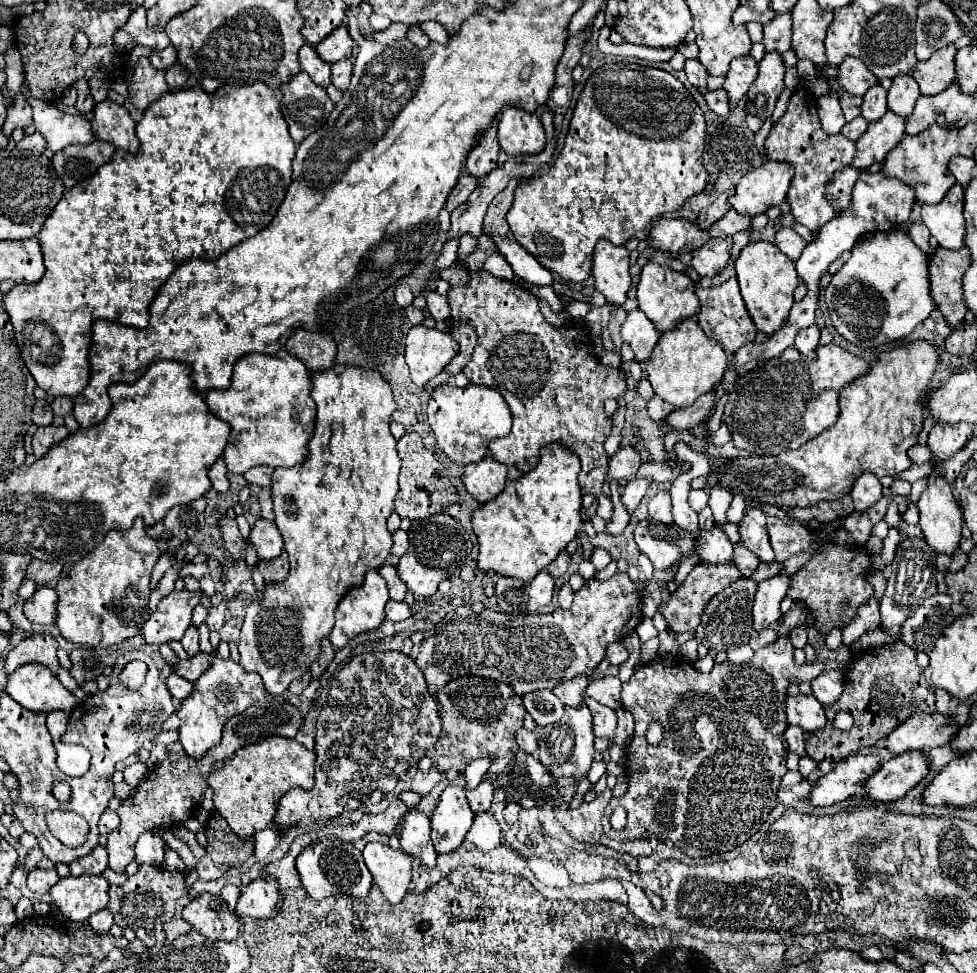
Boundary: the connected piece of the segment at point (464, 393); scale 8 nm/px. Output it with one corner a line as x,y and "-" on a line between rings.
453,383
439,385
427,401
427,421
435,433
437,447
459,465
477,463
487,457
489,441
505,437
511,429
511,413
501,393
471,383
463,389

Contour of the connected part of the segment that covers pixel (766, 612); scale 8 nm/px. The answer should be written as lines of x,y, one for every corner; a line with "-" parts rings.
777,575
773,579
765,579
759,583
753,603
753,619
755,619
755,631
761,631
765,627
771,627
781,619
779,603
787,595
791,575

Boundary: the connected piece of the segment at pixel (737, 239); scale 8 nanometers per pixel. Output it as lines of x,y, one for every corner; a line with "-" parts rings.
751,227
745,231
736,233
733,236
733,246
731,251
730,261
736,261
739,257
741,249
749,243
749,234
751,232

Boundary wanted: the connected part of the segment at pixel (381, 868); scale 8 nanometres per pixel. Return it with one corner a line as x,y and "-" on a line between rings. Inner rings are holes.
367,843
363,849
363,857
375,883
389,899
389,903
401,903
411,885
413,857
401,849
391,849
383,843

